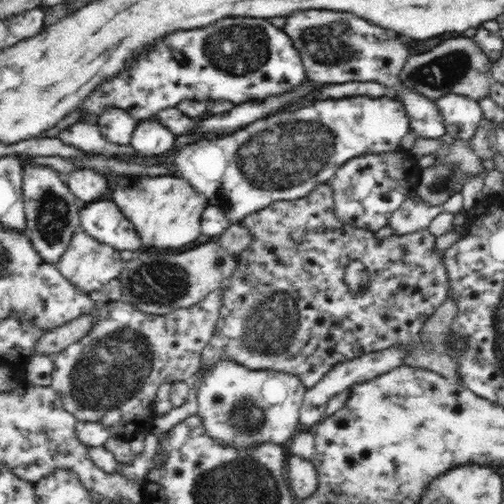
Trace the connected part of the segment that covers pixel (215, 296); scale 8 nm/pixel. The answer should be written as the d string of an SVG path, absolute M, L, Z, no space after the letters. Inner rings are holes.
M223 288L208 294L194 306L172 310L163 315L142 312L133 304L122 300L109 301L98 310L99 316L95 318L90 333L53 356L54 369L50 387L59 394L64 409L71 411L78 421L100 423L110 431L110 436L128 441L136 435L147 434L150 432L148 426L134 426L138 420L148 418L148 412L153 410L150 400L144 400L142 396L157 394L159 388L166 383L192 381L200 370L203 349L213 336L222 305ZM138 406L144 408L144 414L132 414L132 410L136 412Z

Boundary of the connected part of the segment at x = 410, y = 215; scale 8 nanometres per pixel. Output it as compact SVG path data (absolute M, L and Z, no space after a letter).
M408 197L390 217L389 226L395 230L396 235L405 235L427 228L442 211L442 205L432 207L416 197Z

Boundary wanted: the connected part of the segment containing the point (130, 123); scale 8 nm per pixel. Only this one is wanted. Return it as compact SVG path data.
M110 107L99 116L96 125L107 142L117 146L128 146L131 145L131 136L138 123L129 112Z

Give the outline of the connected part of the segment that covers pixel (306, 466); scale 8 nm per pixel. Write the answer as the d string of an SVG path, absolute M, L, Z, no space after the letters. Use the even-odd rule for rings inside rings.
M293 455L288 460L288 480L297 500L308 500L316 494L320 486L317 470L313 461Z

